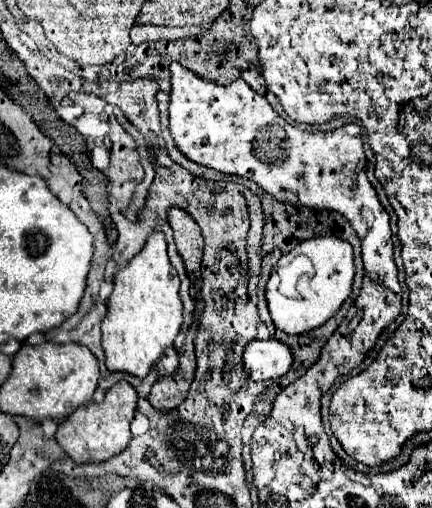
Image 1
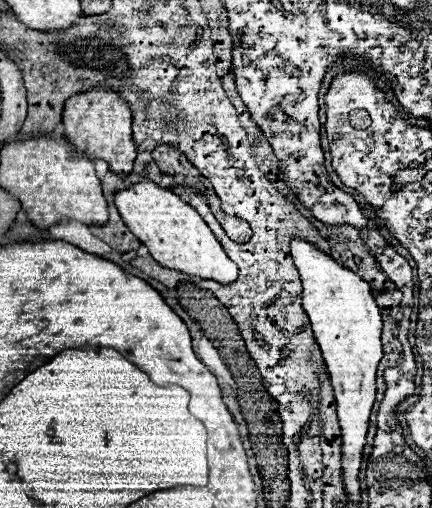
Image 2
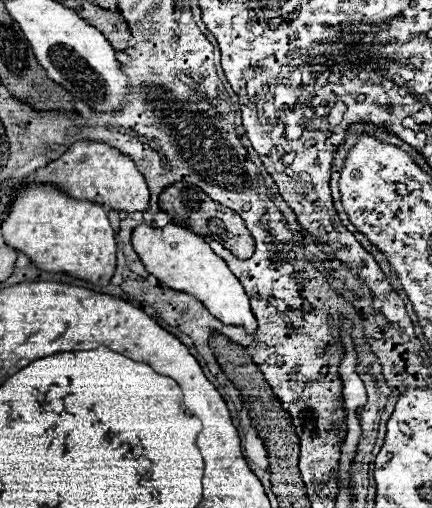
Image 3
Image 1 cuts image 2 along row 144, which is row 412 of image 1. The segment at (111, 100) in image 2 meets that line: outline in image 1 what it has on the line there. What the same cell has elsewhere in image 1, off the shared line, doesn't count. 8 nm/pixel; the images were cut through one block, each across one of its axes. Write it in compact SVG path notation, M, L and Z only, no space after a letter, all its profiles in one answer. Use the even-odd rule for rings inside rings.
M120 380L106 392L106 398L102 404L90 402L90 404L84 404L84 408L78 408L76 412L72 412L72 416L68 416L58 426L56 442L76 464L100 464L104 460L110 460L112 456L126 450L132 440L130 422L136 414L134 400L138 400L138 396L134 394L134 388L126 380Z

